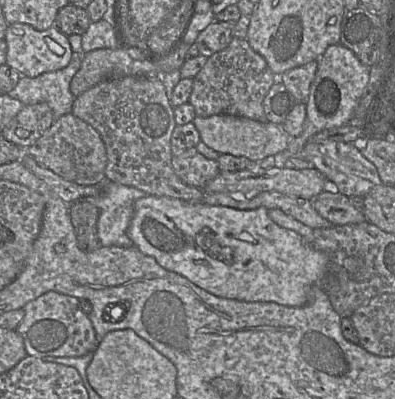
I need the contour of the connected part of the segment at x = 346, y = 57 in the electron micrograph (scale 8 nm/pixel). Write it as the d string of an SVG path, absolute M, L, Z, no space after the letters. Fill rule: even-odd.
M341 43L328 46L317 61L318 68L305 102L307 112L303 131L299 136L290 138L285 150L274 155L276 167L283 168L285 161L290 157L295 157L295 154L300 152L316 133L347 124L369 82L369 67Z

